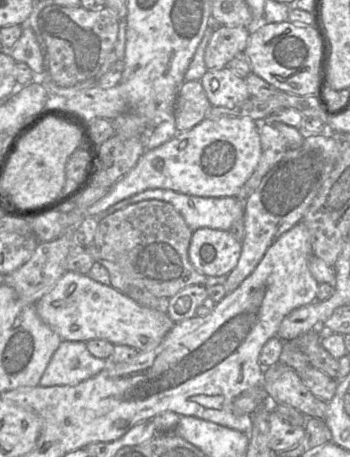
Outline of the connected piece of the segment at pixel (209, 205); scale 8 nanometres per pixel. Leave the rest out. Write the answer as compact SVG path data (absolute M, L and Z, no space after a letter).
M160 188L147 189L123 199L107 210L95 215L93 218L100 223L103 218L115 211L123 209L130 204L150 199L162 200L170 203L181 214L192 231L197 230L198 228L229 230L237 219L241 217L244 218L244 201L241 201L236 197L200 197Z

